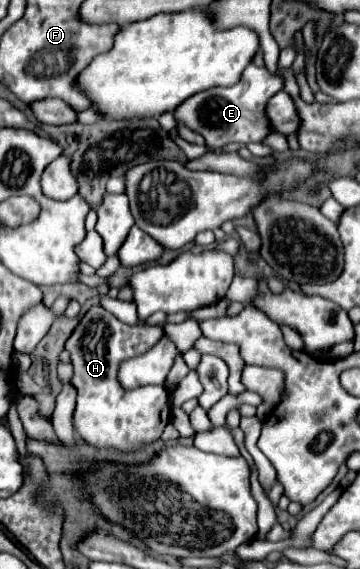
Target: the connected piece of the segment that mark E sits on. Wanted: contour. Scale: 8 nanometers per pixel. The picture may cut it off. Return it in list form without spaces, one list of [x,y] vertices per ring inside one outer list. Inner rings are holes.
[[[247,66],[237,84],[227,88],[211,88],[191,96],[177,108],[175,118],[177,122],[203,134],[207,146],[213,146],[213,148],[221,148],[225,144],[263,142],[271,134],[269,120],[265,120],[265,104],[281,88],[283,88],[281,76],[271,76],[267,68]]]

